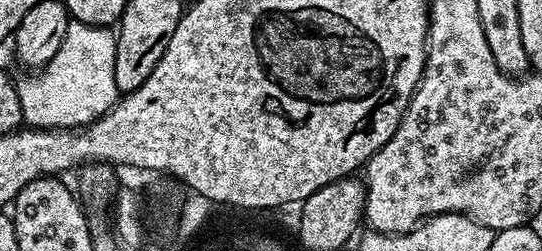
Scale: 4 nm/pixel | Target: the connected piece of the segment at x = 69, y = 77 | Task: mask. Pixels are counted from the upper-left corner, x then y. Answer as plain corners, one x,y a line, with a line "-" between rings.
71,21
68,24
68,32
64,36
64,40
60,44
60,52
56,52
56,56
52,56
52,60
48,60
48,64
41,67
31,78
26,78
23,82
17,83
18,95
22,101
22,120
27,127
37,128
40,130
69,130
71,128
85,128
90,125
91,122
96,121
100,116
104,116
113,108
115,102
118,101
120,95
116,88
116,44
114,39
116,37
113,29
105,26
89,26
83,22

